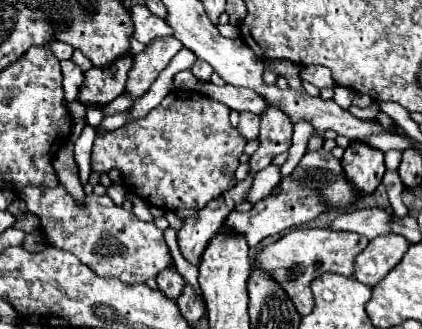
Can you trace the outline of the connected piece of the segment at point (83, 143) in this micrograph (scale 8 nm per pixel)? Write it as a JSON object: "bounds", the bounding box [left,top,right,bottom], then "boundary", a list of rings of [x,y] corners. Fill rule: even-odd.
{"bounds":[74,126,96,182],"boundary":[[[86,126],[80,134],[80,138],[74,142],[74,160],[80,168],[80,180],[86,182],[90,176],[90,154],[92,154],[92,144],[94,144],[96,132],[94,128]]]}

